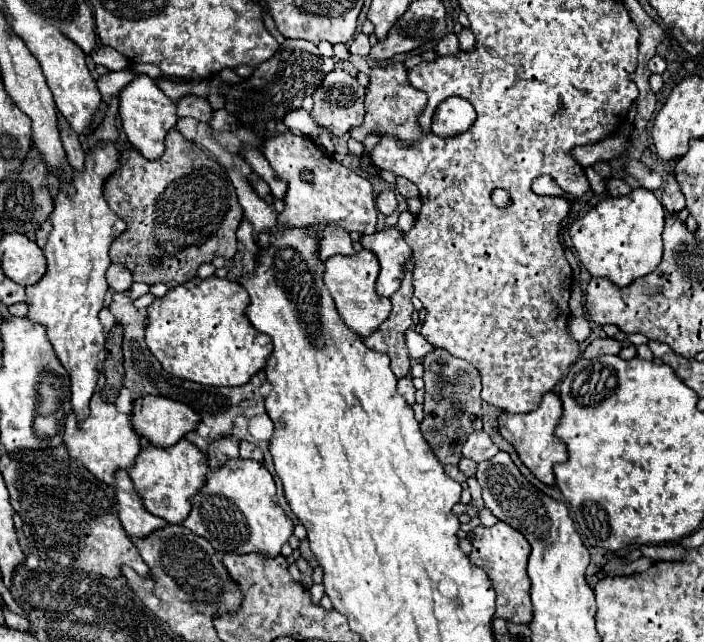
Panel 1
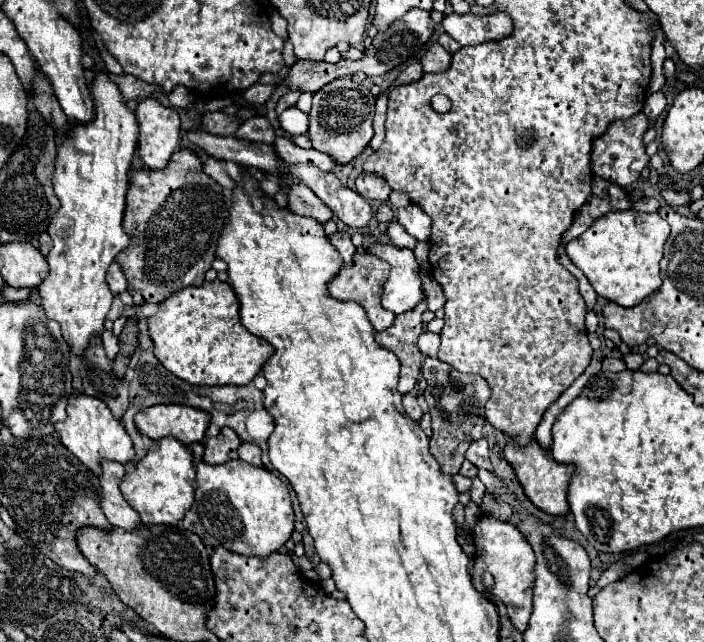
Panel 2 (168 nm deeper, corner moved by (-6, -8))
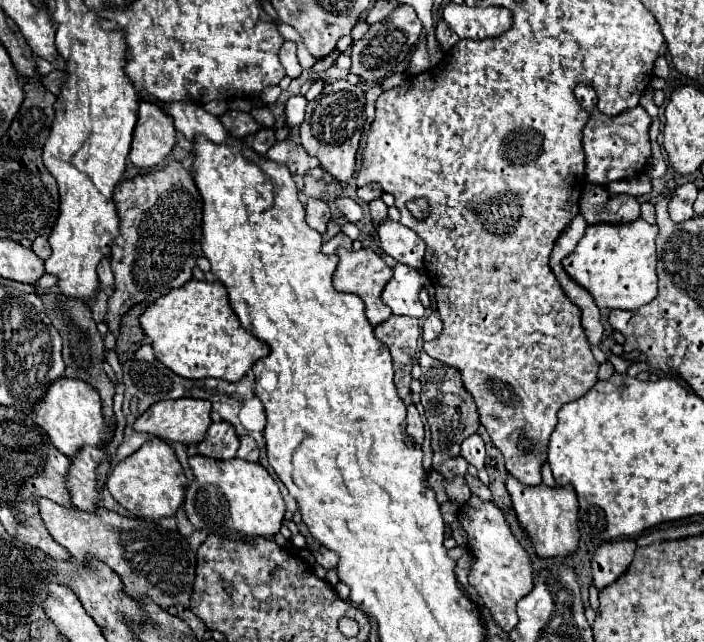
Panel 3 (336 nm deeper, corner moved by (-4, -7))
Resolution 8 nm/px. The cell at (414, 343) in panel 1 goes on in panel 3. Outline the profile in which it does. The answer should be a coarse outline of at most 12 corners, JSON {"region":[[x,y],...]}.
{"region":[[438,312],[428,314],[422,324],[422,338],[434,340],[442,332]]}

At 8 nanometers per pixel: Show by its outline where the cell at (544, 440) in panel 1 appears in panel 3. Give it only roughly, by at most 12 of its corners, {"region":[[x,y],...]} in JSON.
{"region":[[572,486],[506,488],[538,558],[578,550]]}

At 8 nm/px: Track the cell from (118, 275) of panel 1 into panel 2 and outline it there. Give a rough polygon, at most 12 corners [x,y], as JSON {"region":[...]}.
{"region":[[112,263],[106,281],[114,295],[126,291],[128,281],[118,263]]}

